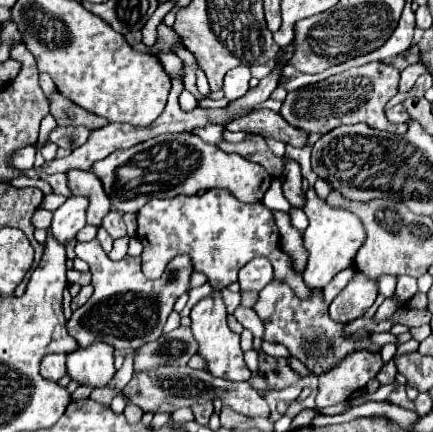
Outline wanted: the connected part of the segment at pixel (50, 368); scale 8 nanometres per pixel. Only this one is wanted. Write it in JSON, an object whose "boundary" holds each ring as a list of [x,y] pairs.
{"boundary":[[[64,354],[44,356],[44,360],[40,364],[40,374],[48,380],[58,382],[66,374],[66,356]]]}

